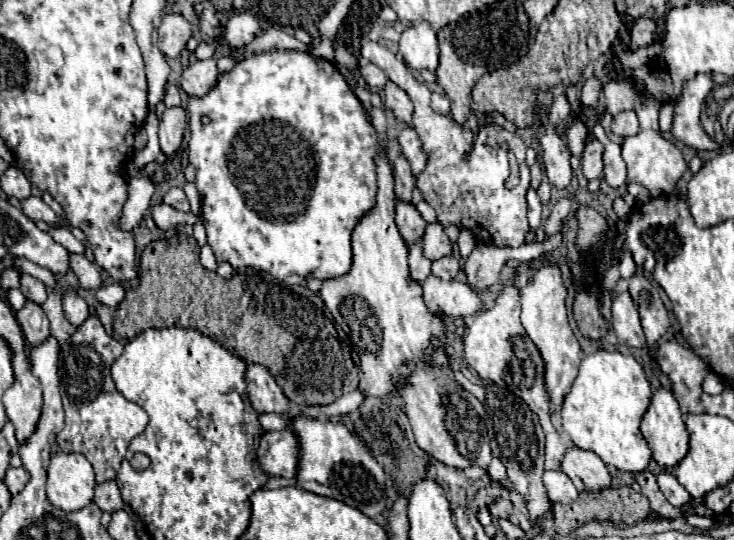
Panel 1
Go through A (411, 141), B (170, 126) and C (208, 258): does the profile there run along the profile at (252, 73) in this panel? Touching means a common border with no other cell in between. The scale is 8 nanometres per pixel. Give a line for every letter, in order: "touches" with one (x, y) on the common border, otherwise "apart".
A: apart
B: touches (186, 117)
C: touches (213, 252)

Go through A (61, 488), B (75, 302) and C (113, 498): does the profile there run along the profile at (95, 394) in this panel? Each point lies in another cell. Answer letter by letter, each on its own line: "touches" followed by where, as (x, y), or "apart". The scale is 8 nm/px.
A: touches (87, 461)
B: touches (82, 323)
C: touches (104, 481)

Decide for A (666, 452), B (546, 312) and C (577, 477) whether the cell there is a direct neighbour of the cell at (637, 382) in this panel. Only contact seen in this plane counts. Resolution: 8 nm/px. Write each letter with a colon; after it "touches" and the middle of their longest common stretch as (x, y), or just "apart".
A: touches (641, 430)
B: touches (572, 383)
C: touches (595, 453)

